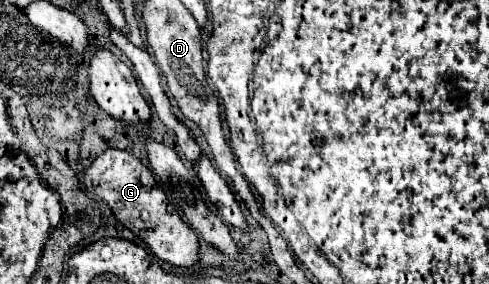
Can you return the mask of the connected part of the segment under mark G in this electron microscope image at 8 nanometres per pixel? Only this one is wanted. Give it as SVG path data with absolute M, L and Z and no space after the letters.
M107 149L85 169L85 191L107 203L121 225L131 229L163 261L177 267L193 267L199 261L197 233L181 219L167 193L157 187L151 171L131 153Z

